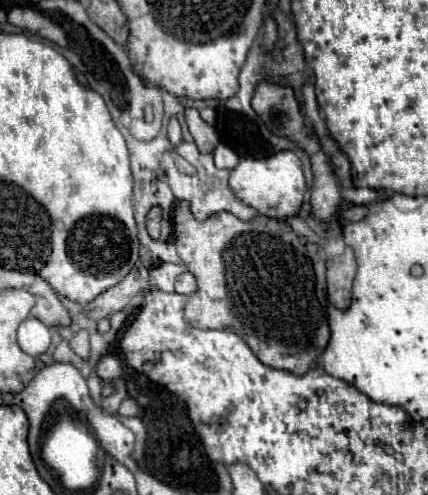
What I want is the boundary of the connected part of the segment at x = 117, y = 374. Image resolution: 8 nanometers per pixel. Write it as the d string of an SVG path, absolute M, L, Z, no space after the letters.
M105 353L99 361L97 361L97 367L95 367L95 373L101 377L101 379L117 379L123 376L123 368L118 356Z

